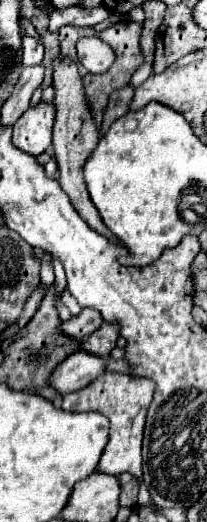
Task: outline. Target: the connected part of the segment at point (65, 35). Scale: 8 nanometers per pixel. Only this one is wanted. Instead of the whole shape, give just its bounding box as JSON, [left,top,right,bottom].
[59,26,93,62]

